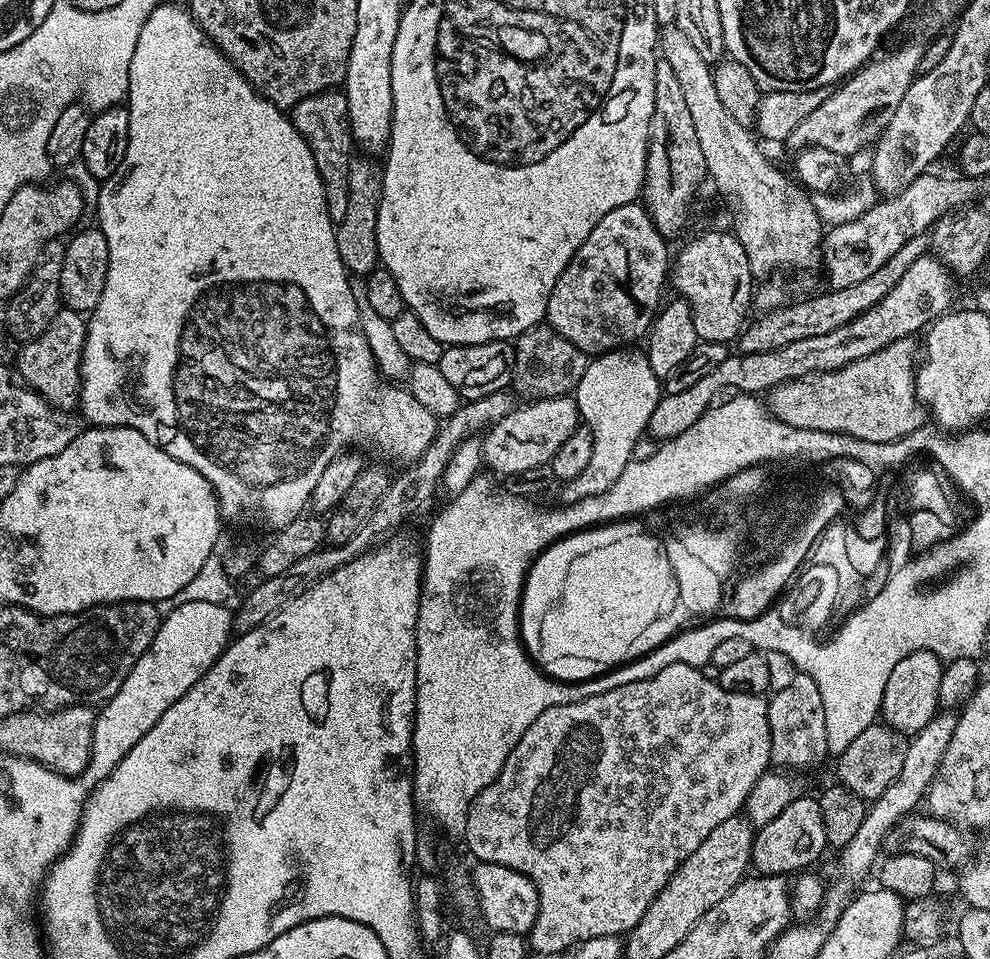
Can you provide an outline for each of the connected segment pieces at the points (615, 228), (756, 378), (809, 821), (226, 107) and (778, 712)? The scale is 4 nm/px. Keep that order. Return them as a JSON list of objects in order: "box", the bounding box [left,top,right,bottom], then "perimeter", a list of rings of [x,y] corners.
[{"box":[547,203,670,358],"perimeter":[[[643,203],[610,210],[554,282],[547,323],[592,358],[643,341],[662,307],[660,291],[670,276],[670,252],[668,256],[664,244],[665,236],[656,229]]]},{"box":[647,254,953,442],"perimeter":[[[930,254],[924,255],[914,262],[910,270],[907,270],[906,274],[899,279],[898,284],[886,294],[886,298],[878,302],[878,306],[872,306],[870,310],[866,310],[866,314],[858,314],[854,322],[846,322],[846,326],[838,326],[838,330],[830,330],[830,334],[818,334],[818,338],[802,338],[802,342],[792,342],[790,346],[784,346],[778,350],[758,354],[746,352],[728,355],[726,362],[722,362],[718,370],[706,374],[706,378],[702,378],[699,382],[694,382],[690,390],[681,390],[679,394],[661,395],[658,406],[654,406],[654,414],[650,414],[647,435],[657,436],[657,441],[663,442],[690,430],[690,426],[694,426],[694,422],[698,422],[698,418],[702,418],[706,409],[711,407],[714,394],[727,385],[735,385],[741,394],[767,394],[780,384],[791,380],[803,380],[805,376],[814,376],[817,372],[833,372],[850,362],[858,362],[858,358],[866,358],[890,346],[890,342],[898,342],[907,336],[915,337],[916,332],[923,333],[929,325],[939,320],[953,307],[952,284],[948,278],[950,279],[950,272],[939,259]]]},{"box":[751,795,829,877],"perimeter":[[[811,795],[800,796],[774,822],[766,822],[766,826],[755,829],[752,838],[751,867],[762,876],[787,877],[788,872],[799,874],[813,867],[812,863],[829,847],[826,838],[826,826],[822,826],[822,810],[819,799]]]},{"box":[78,2,438,530],"perimeter":[[[166,2],[158,6],[146,18],[146,26],[142,26],[142,34],[138,34],[138,46],[134,46],[134,58],[130,58],[130,74],[128,75],[128,95],[126,97],[126,107],[130,118],[130,138],[126,142],[126,158],[122,158],[122,166],[114,170],[114,174],[108,180],[99,185],[99,196],[94,203],[94,209],[100,215],[98,227],[102,235],[106,238],[108,247],[108,269],[106,270],[106,286],[102,286],[102,298],[98,298],[98,306],[87,317],[88,333],[86,342],[82,350],[80,359],[80,402],[78,412],[89,425],[98,428],[133,428],[138,430],[154,446],[166,450],[170,458],[178,458],[178,462],[186,462],[210,486],[216,491],[216,500],[220,503],[220,515],[225,521],[233,520],[236,524],[249,524],[252,528],[268,528],[275,530],[294,522],[309,507],[314,485],[318,482],[318,477],[322,475],[322,470],[335,456],[341,455],[345,451],[347,444],[356,444],[359,440],[365,440],[368,444],[373,444],[384,456],[389,456],[392,460],[401,460],[401,465],[407,466],[412,461],[422,458],[426,446],[424,436],[430,439],[436,437],[438,424],[426,424],[424,422],[424,412],[416,412],[416,400],[412,399],[409,389],[404,386],[397,386],[395,383],[386,382],[384,376],[376,368],[374,358],[370,354],[370,346],[366,342],[366,334],[362,334],[360,325],[360,315],[358,314],[358,296],[352,293],[352,284],[347,269],[344,268],[342,257],[338,254],[338,244],[335,242],[337,225],[333,224],[328,207],[326,206],[326,194],[322,186],[322,178],[318,174],[318,166],[314,162],[314,154],[310,154],[310,146],[298,134],[291,119],[276,104],[271,104],[265,96],[253,88],[252,83],[232,65],[232,61],[225,58],[220,49],[213,44],[211,38],[196,25],[196,20],[187,7],[179,8],[172,2]]]},{"box":[768,672,829,770],"perimeter":[[[797,672],[794,682],[783,690],[772,692],[768,700],[770,722],[770,746],[772,764],[784,770],[812,768],[829,755],[826,738],[826,710],[822,706],[822,694],[806,672]]]}]

